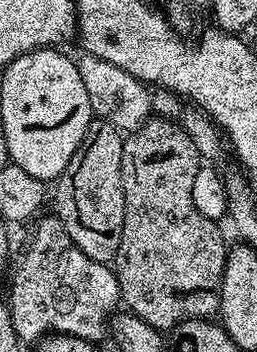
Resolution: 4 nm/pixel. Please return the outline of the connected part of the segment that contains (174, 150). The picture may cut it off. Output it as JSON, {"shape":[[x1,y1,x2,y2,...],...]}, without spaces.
{"shape":[[151,117,146,120,143,127,137,131,127,134,122,144,122,188,124,189,124,233,120,237,120,249,112,264,114,276,118,279,118,288,122,294,121,302,129,314,140,317,148,321,156,330,163,333,169,332,178,326,179,323,189,319,210,319,219,314,218,302,220,301,220,285,224,277,224,265,226,264,226,252,228,242,222,236,222,231,217,222,212,219,205,219,196,209,196,204,192,201,192,181,196,181,196,173,200,166,200,158,196,151,196,146,192,143,188,133,182,128,182,124,170,119]]}

